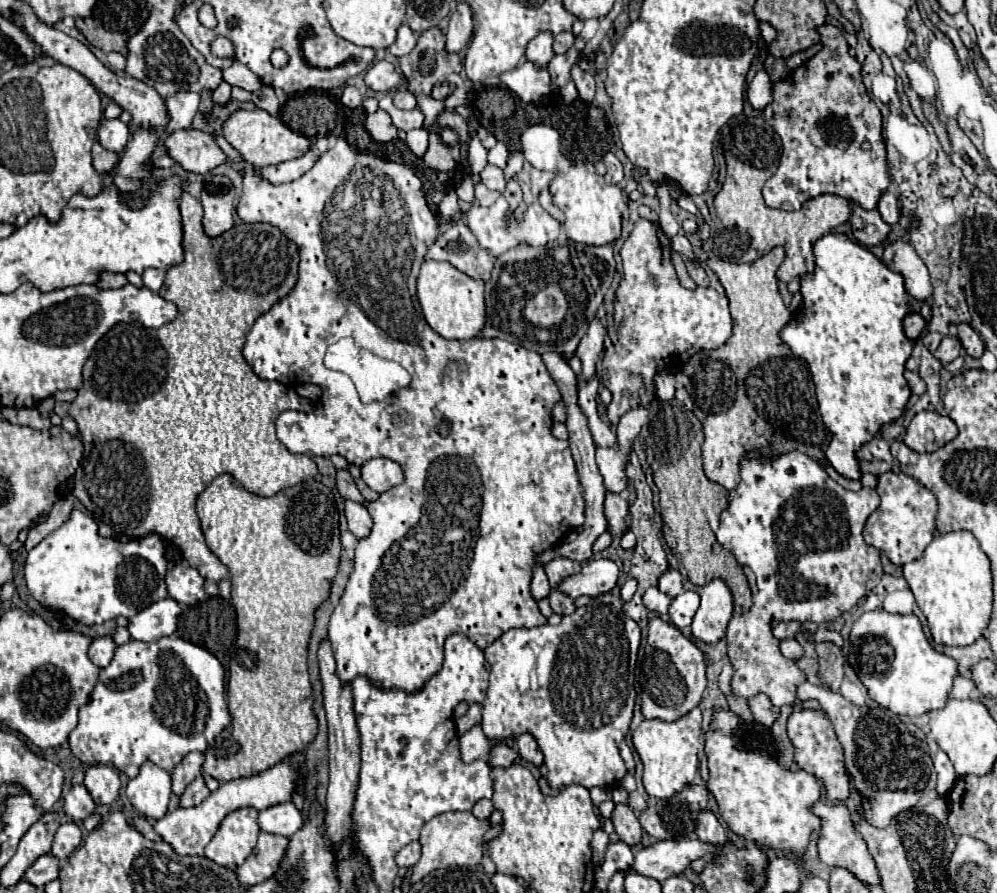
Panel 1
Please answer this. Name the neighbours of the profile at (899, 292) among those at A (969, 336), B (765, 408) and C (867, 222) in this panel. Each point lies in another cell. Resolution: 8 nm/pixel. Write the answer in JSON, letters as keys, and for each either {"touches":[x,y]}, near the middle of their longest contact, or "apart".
{"A":"apart","B":{"touches":[816,402]},"C":{"touches":[861,244]}}

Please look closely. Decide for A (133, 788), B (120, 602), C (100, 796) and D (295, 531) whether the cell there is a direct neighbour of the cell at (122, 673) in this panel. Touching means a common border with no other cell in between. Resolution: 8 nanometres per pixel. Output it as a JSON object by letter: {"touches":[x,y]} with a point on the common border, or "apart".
{"A":{"touches":[154,764]},"B":"apart","C":{"touches":[105,764]},"D":{"touches":[227,702]}}

